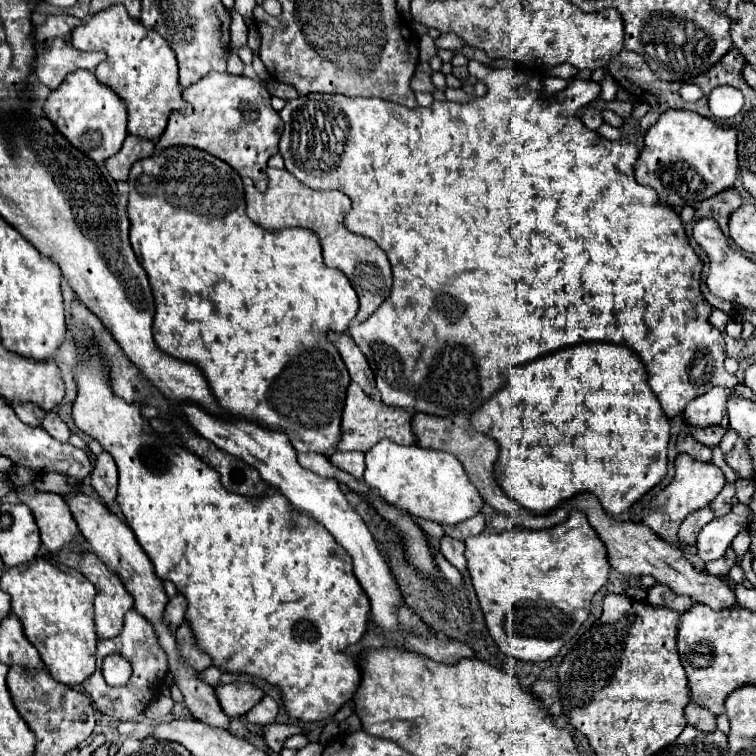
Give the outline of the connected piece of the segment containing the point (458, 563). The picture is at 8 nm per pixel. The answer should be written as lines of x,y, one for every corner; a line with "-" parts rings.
442,536
440,540
440,552
444,554
444,558
456,566
460,572
466,570
466,558
464,558
464,542
462,540
454,540
450,536

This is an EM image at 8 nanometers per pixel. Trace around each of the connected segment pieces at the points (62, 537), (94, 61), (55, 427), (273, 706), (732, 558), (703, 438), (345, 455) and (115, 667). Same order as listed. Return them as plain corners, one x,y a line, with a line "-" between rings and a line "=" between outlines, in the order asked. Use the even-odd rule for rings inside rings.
28,484
28,486
20,486
18,500
32,510
40,530
42,544
50,552
58,552
70,544
76,544
78,548
84,550
90,548
88,542
78,532
72,512
68,504
62,500
62,496
52,492
38,492
34,490
32,484
=
56,38
52,46
40,50
36,58
36,74
42,84
46,84
50,90
56,90
70,72
80,68
94,70
104,60
104,52
82,52
=
48,412
48,414
46,414
46,418
44,418
44,422
42,422
42,428
44,428
52,438
56,438
58,442
68,442
68,438
70,438
70,434
72,434
70,428
66,426
66,422
62,422
56,412
=
264,696
248,714
248,722
252,724
258,724
258,726
266,726
266,724
272,724
276,720
276,714
278,714
278,704
270,698
270,696
=
728,548
728,552
720,558
720,560
714,560
714,562
708,562
706,564
706,572
712,574
712,576
726,576
728,570
736,564
736,554
732,548
=
692,428
692,432
690,432
700,444
704,444
704,446
708,446
708,448
714,448
714,446
718,446
720,442
722,442
722,438
724,438
724,430
720,430
720,428
=
342,452
342,454
332,454
330,456
332,466
352,474
356,480
362,478
364,474
364,454
362,452
=
112,654
112,656
104,658
102,674
104,674
104,678
106,678
106,682
110,686
122,686
122,684
126,684
128,678
130,678
130,670
132,670
132,666
120,654

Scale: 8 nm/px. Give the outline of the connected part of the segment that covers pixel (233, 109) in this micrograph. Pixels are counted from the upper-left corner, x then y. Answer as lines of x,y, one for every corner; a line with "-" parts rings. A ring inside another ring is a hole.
210,72
206,78
184,90
186,100
194,106
190,116
182,116
174,112
168,118
168,126
160,140
156,142
156,150
164,150
168,146
196,146
204,152
214,154
216,158
230,164
242,178
252,178
256,188
264,192
266,188
266,168
270,156
278,152
282,120
276,110
270,106
268,90
246,76
232,76

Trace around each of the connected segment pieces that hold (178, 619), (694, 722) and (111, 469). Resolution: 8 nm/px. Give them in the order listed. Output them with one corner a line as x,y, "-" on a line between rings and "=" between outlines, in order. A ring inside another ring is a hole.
176,594
168,604
166,604
166,610
164,610
164,622
168,624
168,628
172,632
176,632
176,628
184,622
184,612
186,612
186,600
184,596
=
692,702
686,706
684,716
686,716
686,722
700,732
714,732
716,730
716,716
712,712
704,712
704,708
698,708
=
102,452
96,462
94,470
90,474
94,490
102,496
106,504
110,504
116,498
116,488
118,488
118,470
114,464
114,458
108,452

